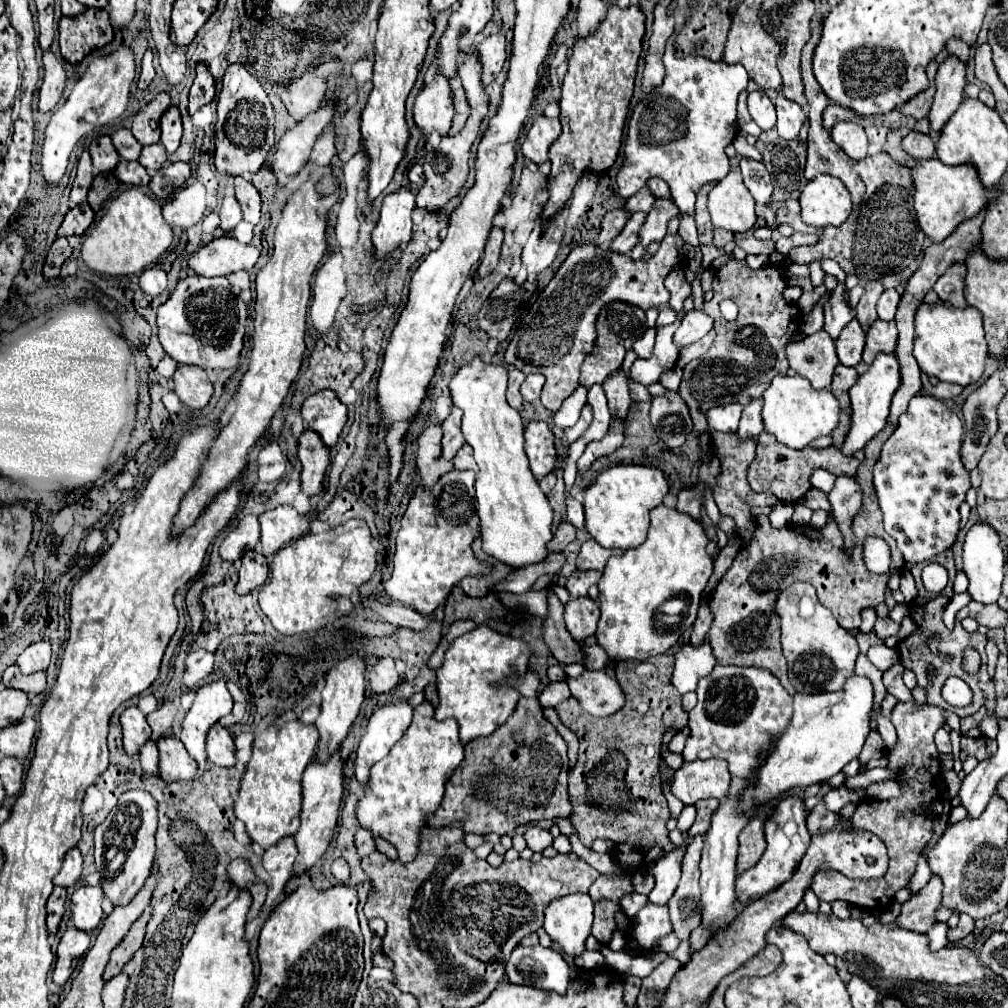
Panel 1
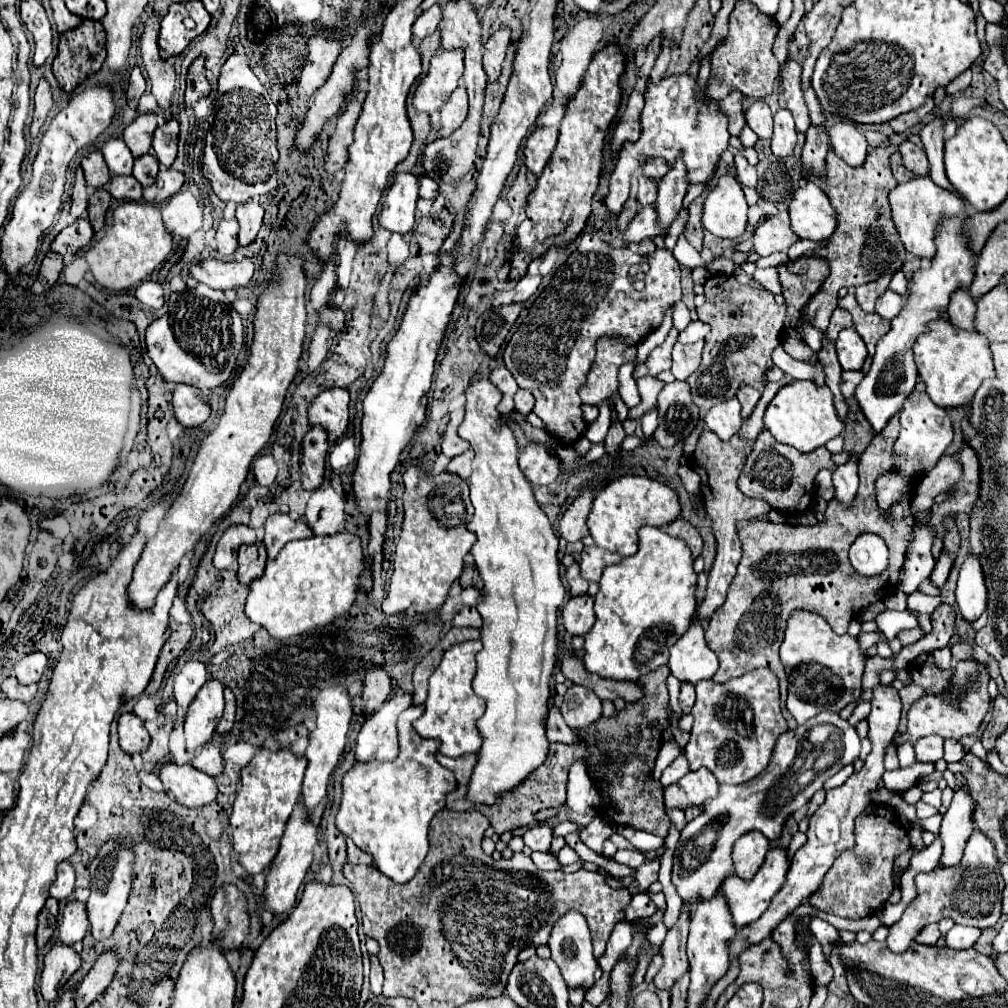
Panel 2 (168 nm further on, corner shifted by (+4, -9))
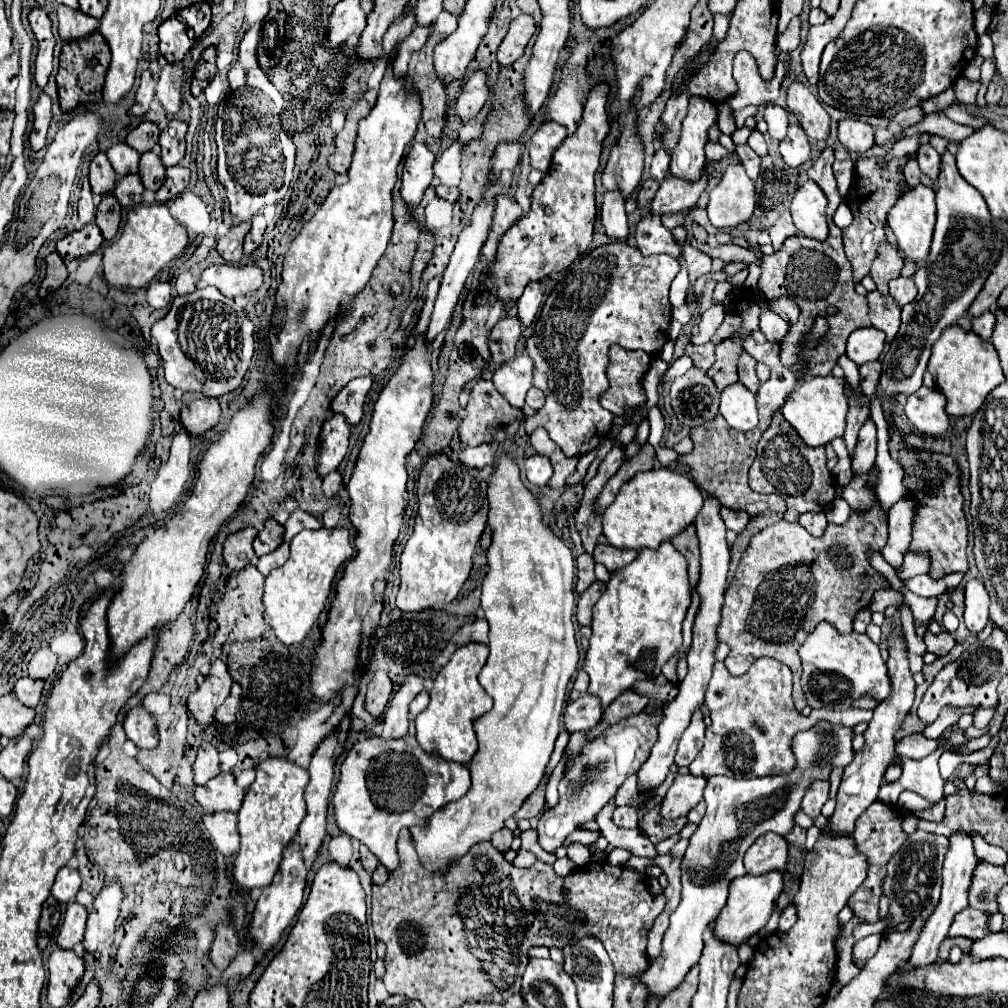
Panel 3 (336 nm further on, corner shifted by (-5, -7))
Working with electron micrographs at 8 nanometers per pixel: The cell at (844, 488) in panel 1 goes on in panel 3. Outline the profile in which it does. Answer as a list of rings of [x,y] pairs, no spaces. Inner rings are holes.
[[[867,420],[859,430],[859,440],[855,452],[851,454],[851,470],[853,476],[867,474],[875,464],[875,450],[877,450],[877,434],[873,420]]]

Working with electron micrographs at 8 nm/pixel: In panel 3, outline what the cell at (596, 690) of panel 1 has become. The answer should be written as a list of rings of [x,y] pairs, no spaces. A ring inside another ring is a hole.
[[[585,692],[581,698],[571,700],[567,704],[563,712],[563,726],[569,732],[579,732],[579,730],[585,732],[601,720],[601,714],[603,714],[603,708],[599,704],[599,698]]]

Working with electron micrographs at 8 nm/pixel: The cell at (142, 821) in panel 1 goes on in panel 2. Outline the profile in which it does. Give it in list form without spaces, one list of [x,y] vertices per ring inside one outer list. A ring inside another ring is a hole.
[[[106,842],[106,846],[100,848],[98,856],[90,864],[92,874],[92,886],[90,886],[90,898],[86,900],[86,914],[90,922],[90,934],[94,940],[106,940],[110,938],[112,930],[118,924],[118,918],[126,906],[126,898],[130,894],[132,886],[132,852],[118,844],[118,842]]]

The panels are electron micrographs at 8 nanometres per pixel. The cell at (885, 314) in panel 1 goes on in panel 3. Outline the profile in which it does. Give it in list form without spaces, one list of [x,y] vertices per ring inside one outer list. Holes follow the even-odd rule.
[[[895,278],[891,280],[889,284],[889,296],[899,302],[901,306],[905,306],[907,302],[911,302],[917,294],[917,288],[915,288],[915,282],[913,278]]]

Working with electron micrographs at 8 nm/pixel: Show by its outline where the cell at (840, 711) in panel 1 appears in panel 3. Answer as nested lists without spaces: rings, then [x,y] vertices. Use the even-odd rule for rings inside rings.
[[[819,722],[813,728],[803,730],[793,738],[793,754],[797,758],[797,766],[793,768],[791,774],[763,776],[763,778],[741,778],[741,780],[727,778],[727,776],[711,776],[709,778],[709,784],[707,784],[707,790],[705,790],[707,812],[705,812],[701,824],[697,826],[697,832],[689,838],[687,854],[683,856],[681,904],[671,914],[671,926],[665,932],[661,956],[641,976],[641,980],[649,986],[649,994],[657,994],[657,996],[663,998],[667,992],[671,992],[683,980],[683,976],[689,972],[689,968],[693,964],[697,964],[701,950],[703,950],[703,930],[707,928],[707,924],[711,924],[719,916],[721,908],[725,906],[729,882],[737,876],[745,876],[745,868],[743,868],[745,850],[765,832],[775,832],[779,836],[787,836],[793,830],[795,814],[801,810],[801,800],[803,800],[807,788],[815,780],[827,780],[835,766],[845,768],[853,760],[853,752],[851,752],[853,736],[855,736],[853,728],[833,726],[829,722]]]

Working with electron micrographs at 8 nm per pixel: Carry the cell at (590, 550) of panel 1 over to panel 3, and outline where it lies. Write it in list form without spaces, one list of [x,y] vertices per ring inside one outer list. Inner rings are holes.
[[[597,544],[593,552],[595,562],[603,564],[609,572],[615,572],[637,558],[637,550],[619,550],[611,544]]]

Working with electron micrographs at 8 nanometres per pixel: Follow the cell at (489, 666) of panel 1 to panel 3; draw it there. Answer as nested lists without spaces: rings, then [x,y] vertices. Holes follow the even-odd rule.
[[[467,644],[455,650],[451,660],[439,670],[433,690],[431,690],[431,702],[429,706],[415,718],[417,726],[417,742],[421,748],[427,752],[437,752],[445,760],[467,764],[471,756],[475,754],[477,740],[475,740],[475,730],[473,722],[475,718],[483,716],[485,712],[491,710],[493,700],[491,696],[479,686],[477,676],[481,668],[485,666],[485,660],[489,656],[489,648],[485,644]]]

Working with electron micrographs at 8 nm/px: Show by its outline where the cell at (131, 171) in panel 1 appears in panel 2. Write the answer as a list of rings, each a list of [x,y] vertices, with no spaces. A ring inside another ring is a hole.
[[[112,176],[108,184],[108,192],[116,200],[140,200],[142,186],[134,176]]]

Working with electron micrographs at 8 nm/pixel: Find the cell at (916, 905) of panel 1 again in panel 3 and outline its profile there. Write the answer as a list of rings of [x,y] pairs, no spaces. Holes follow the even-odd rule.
[[[965,908],[963,912],[959,912],[959,916],[955,916],[951,924],[951,932],[947,936],[949,938],[965,936],[971,940],[979,940],[987,934],[987,922],[989,916],[985,912],[979,912],[975,908]]]

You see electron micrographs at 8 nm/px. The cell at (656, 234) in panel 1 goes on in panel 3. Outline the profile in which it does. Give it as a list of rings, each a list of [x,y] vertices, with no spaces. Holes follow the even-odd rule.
[[[691,96],[689,112],[681,126],[679,144],[671,154],[671,166],[669,166],[671,176],[681,176],[681,180],[699,180],[699,176],[703,174],[703,164],[705,164],[705,144],[709,142],[707,130],[715,122],[715,118],[717,118],[717,112],[713,108],[713,102],[701,96]]]

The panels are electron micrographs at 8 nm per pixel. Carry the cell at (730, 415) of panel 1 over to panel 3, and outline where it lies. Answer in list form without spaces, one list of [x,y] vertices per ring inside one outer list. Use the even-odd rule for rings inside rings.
[[[737,382],[723,390],[719,414],[727,420],[727,424],[739,432],[753,430],[757,426],[757,406],[755,396],[747,392],[747,388]]]

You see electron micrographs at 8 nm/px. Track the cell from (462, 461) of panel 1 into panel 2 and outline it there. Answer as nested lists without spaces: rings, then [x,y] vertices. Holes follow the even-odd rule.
[[[466,450],[464,454],[460,454],[460,456],[456,456],[456,458],[450,460],[450,464],[446,466],[446,472],[458,474],[458,476],[462,476],[464,480],[468,480],[468,478],[470,478],[470,472],[472,472],[472,470],[470,470],[472,458],[474,458],[474,452],[472,452],[472,450]]]

